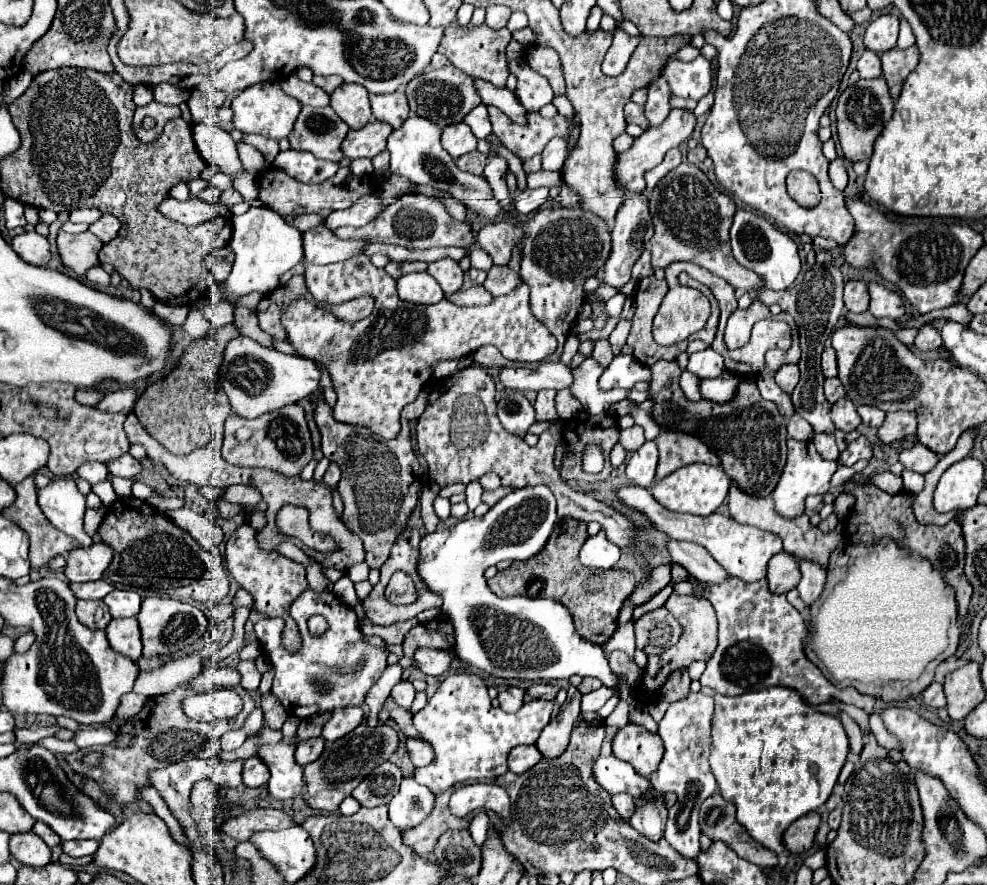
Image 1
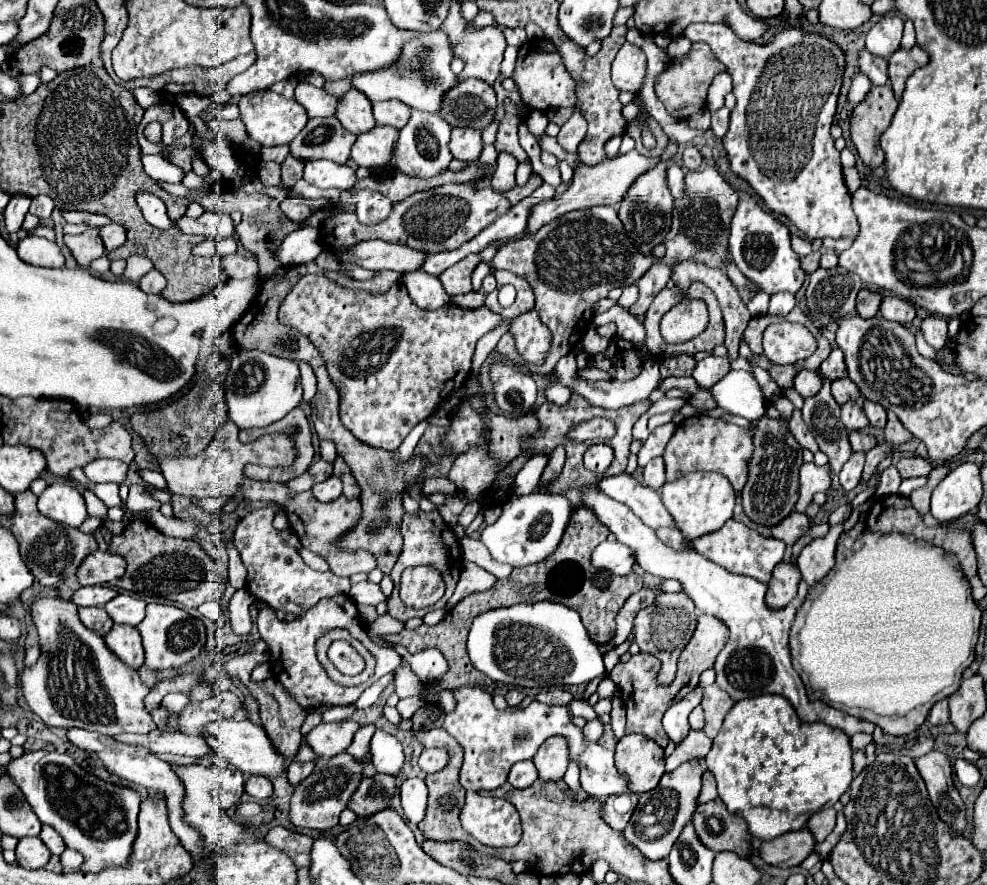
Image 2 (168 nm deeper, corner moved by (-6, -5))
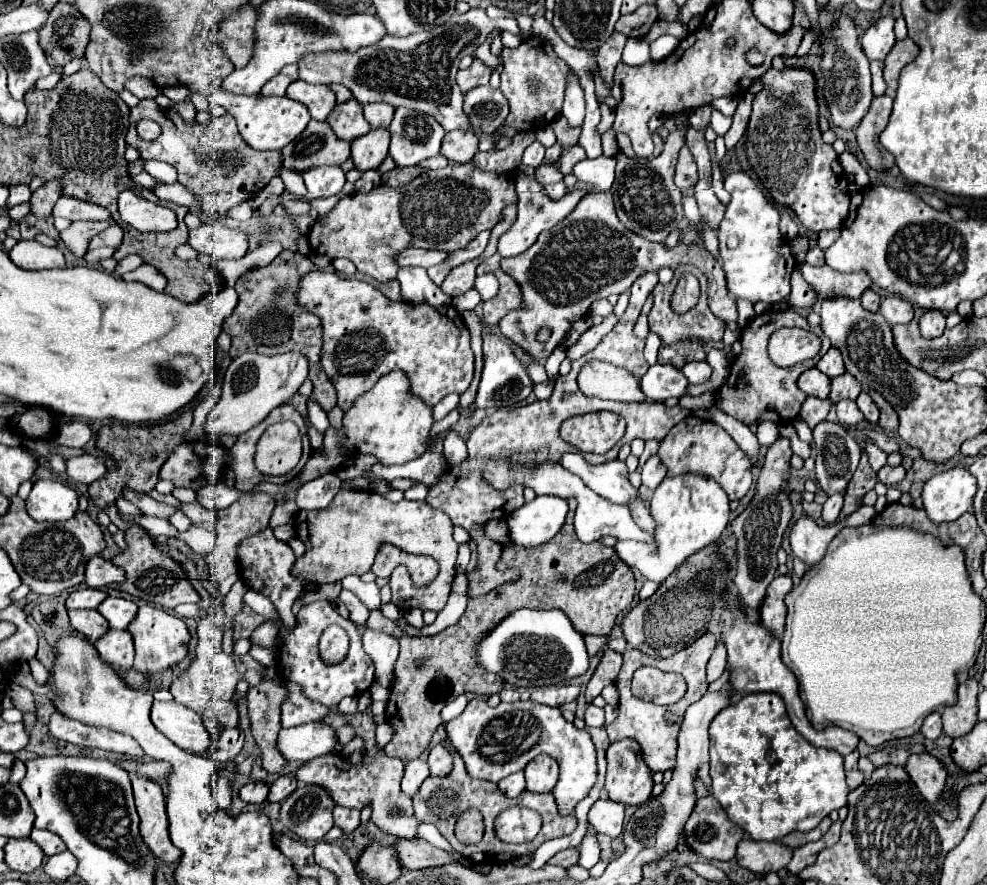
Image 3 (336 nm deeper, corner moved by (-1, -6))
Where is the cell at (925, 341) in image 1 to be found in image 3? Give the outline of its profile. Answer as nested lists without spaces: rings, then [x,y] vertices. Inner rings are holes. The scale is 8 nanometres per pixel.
[[[927,310],[919,318],[919,328],[923,338],[939,338],[945,330],[945,316],[939,310]]]

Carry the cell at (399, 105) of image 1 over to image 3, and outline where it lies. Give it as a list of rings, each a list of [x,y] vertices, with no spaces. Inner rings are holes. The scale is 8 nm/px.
[[[381,102],[381,104],[367,104],[367,106],[363,106],[363,112],[365,112],[365,120],[373,128],[389,128],[389,124],[393,120],[393,114],[395,114],[395,108]]]

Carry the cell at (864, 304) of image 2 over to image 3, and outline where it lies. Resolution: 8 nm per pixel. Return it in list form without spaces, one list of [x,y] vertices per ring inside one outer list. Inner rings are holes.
[[[865,290],[863,296],[861,296],[861,304],[869,312],[877,312],[879,310],[879,302],[881,302],[881,296],[877,292],[873,292],[873,290]]]

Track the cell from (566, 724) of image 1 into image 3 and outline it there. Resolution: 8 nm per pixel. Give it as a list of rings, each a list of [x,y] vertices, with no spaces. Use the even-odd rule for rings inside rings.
[[[539,754],[535,760],[527,764],[525,778],[527,778],[527,790],[551,792],[559,780],[559,764],[551,756]]]

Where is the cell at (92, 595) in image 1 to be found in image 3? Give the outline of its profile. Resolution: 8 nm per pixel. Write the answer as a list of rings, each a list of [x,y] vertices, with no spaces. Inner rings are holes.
[[[81,588],[69,594],[67,598],[67,608],[97,608],[109,594],[105,590],[97,590],[97,588]]]

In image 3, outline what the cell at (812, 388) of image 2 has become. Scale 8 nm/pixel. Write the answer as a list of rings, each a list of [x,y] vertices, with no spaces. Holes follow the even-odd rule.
[[[817,368],[805,370],[797,380],[799,390],[805,392],[807,396],[815,396],[815,398],[827,398],[829,396],[829,384],[831,384],[831,380],[827,376],[823,376]]]

